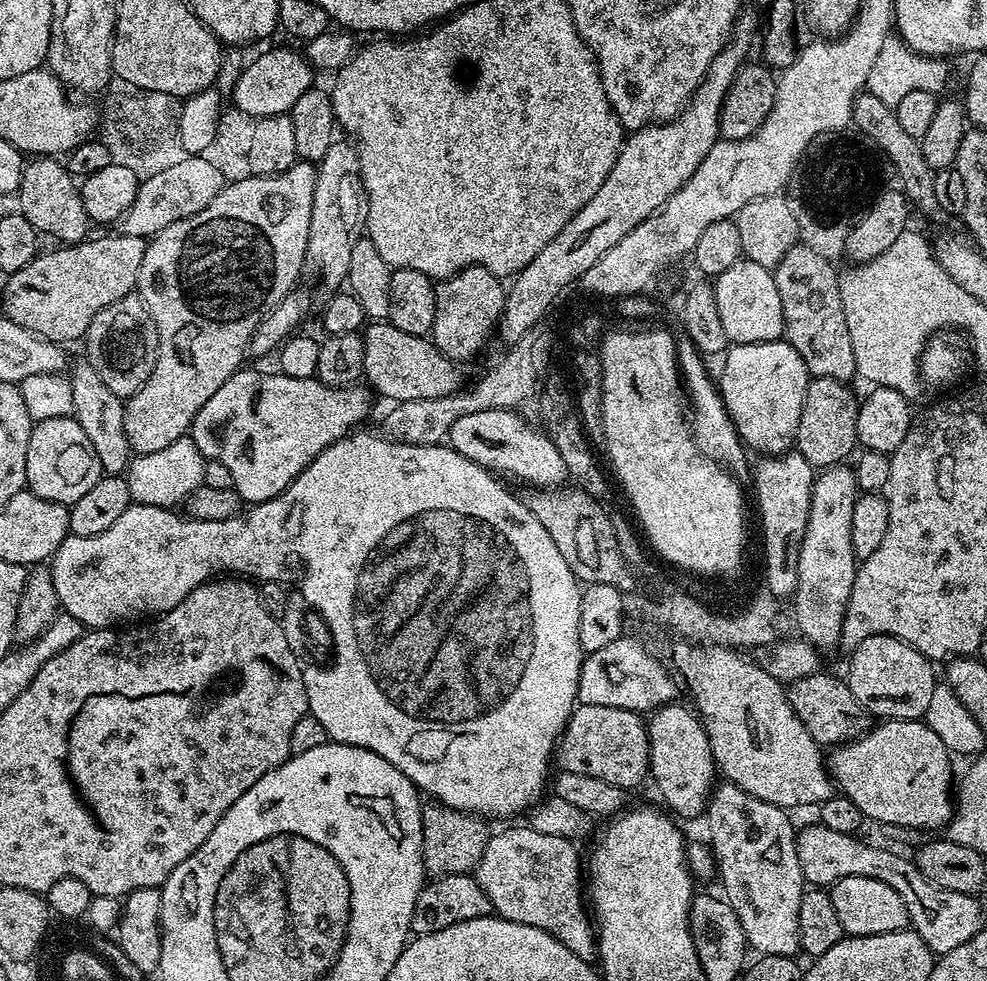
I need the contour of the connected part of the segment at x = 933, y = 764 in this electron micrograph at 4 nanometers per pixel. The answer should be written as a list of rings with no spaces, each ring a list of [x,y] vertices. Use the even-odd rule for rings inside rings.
[[[884,720],[877,724],[880,724],[877,728],[876,725],[869,727],[856,740],[831,749],[830,776],[835,787],[850,798],[850,802],[854,802],[869,821],[897,824],[900,828],[943,829],[954,816],[953,757],[950,751],[924,720]]]

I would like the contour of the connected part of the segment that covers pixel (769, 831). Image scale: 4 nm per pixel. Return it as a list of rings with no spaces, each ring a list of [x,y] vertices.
[[[720,782],[713,787],[712,795],[708,798],[707,816],[706,840],[716,861],[718,876],[724,879],[722,896],[733,907],[742,924],[747,947],[760,956],[795,957],[800,952],[798,906],[802,906],[806,881],[802,866],[798,866],[797,829],[792,828],[792,820],[788,817],[791,815],[770,802],[762,802],[762,798],[754,798],[754,794],[746,794],[746,790],[742,790],[737,784]]]

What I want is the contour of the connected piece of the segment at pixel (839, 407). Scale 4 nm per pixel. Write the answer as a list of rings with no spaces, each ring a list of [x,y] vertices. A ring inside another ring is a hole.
[[[817,376],[808,381],[808,393],[802,406],[802,418],[798,422],[794,448],[804,455],[813,469],[827,470],[847,461],[844,459],[852,451],[857,451],[860,400],[848,387],[845,381],[829,376]]]

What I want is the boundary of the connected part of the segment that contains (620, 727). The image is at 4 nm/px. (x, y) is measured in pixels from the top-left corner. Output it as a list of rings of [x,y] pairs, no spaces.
[[[577,703],[568,723],[560,734],[554,753],[559,771],[570,774],[587,774],[602,778],[625,790],[633,790],[650,776],[648,767],[648,725],[638,712],[614,706],[590,706]]]

